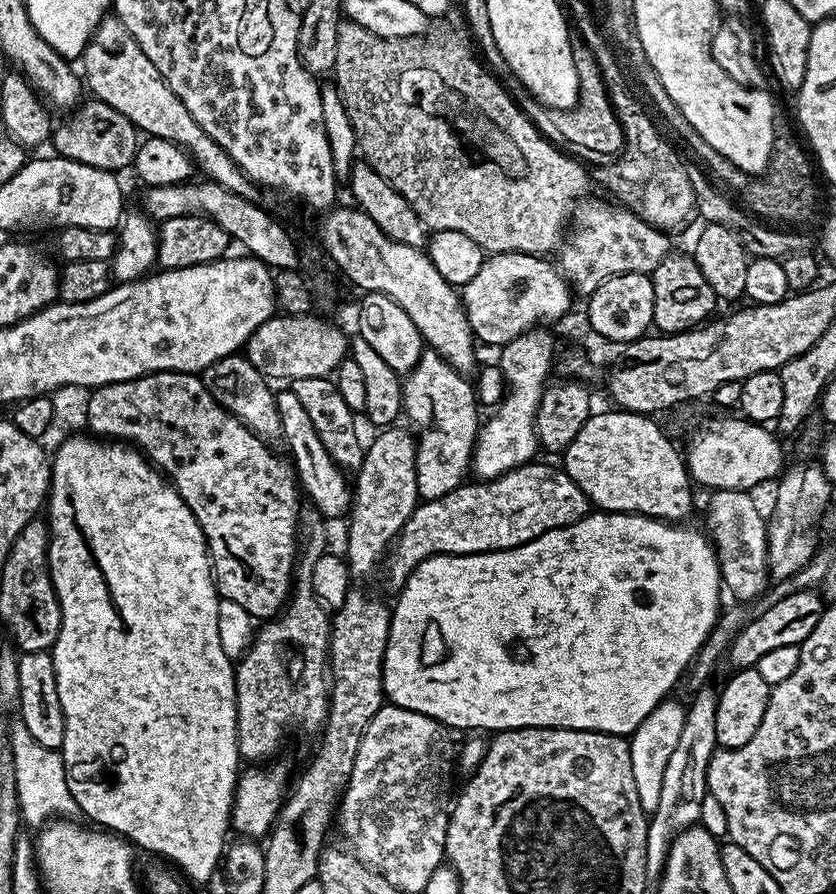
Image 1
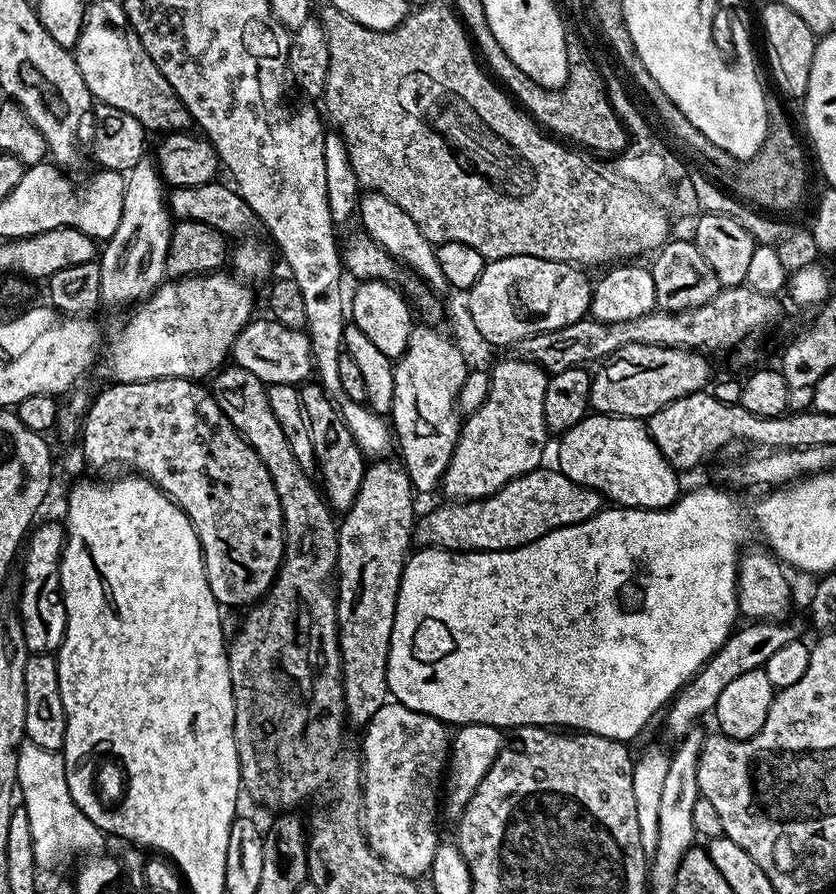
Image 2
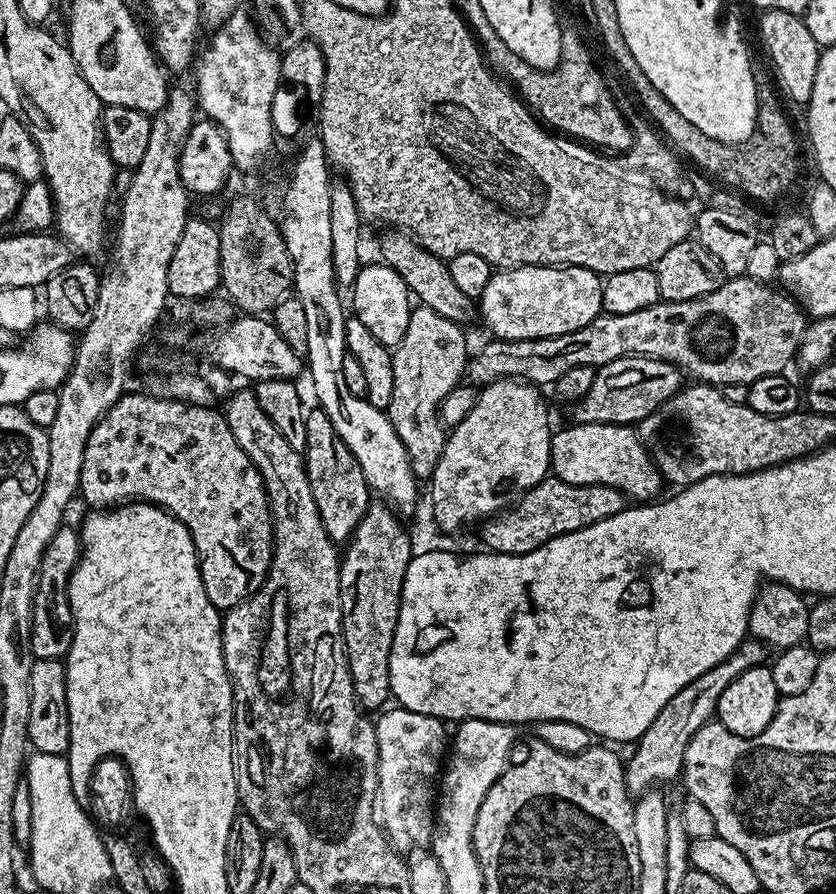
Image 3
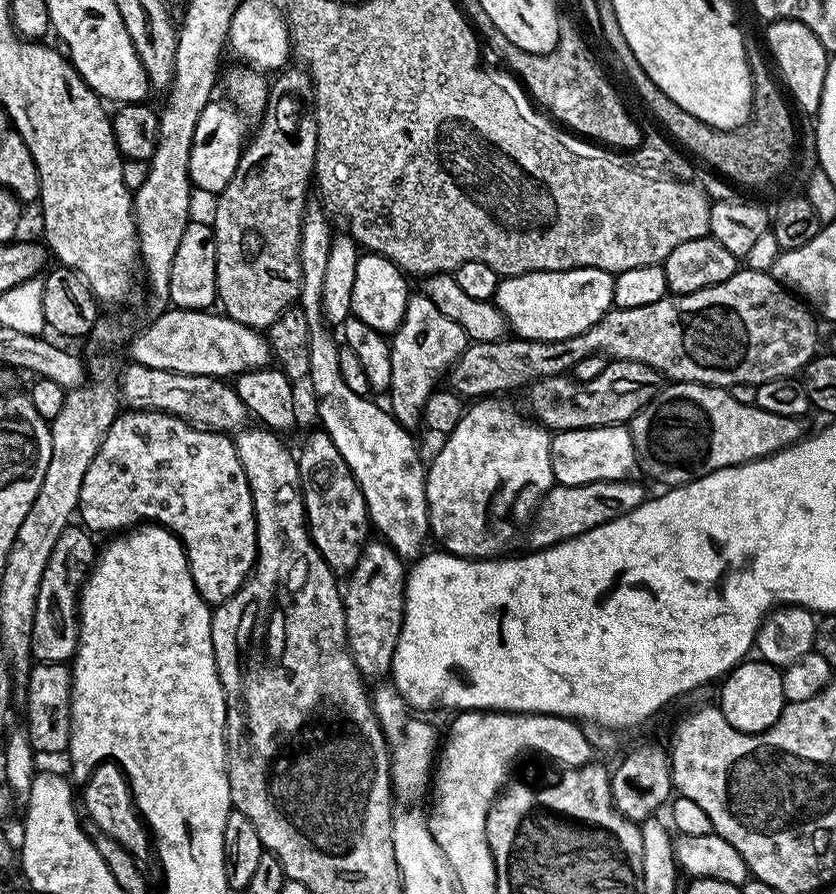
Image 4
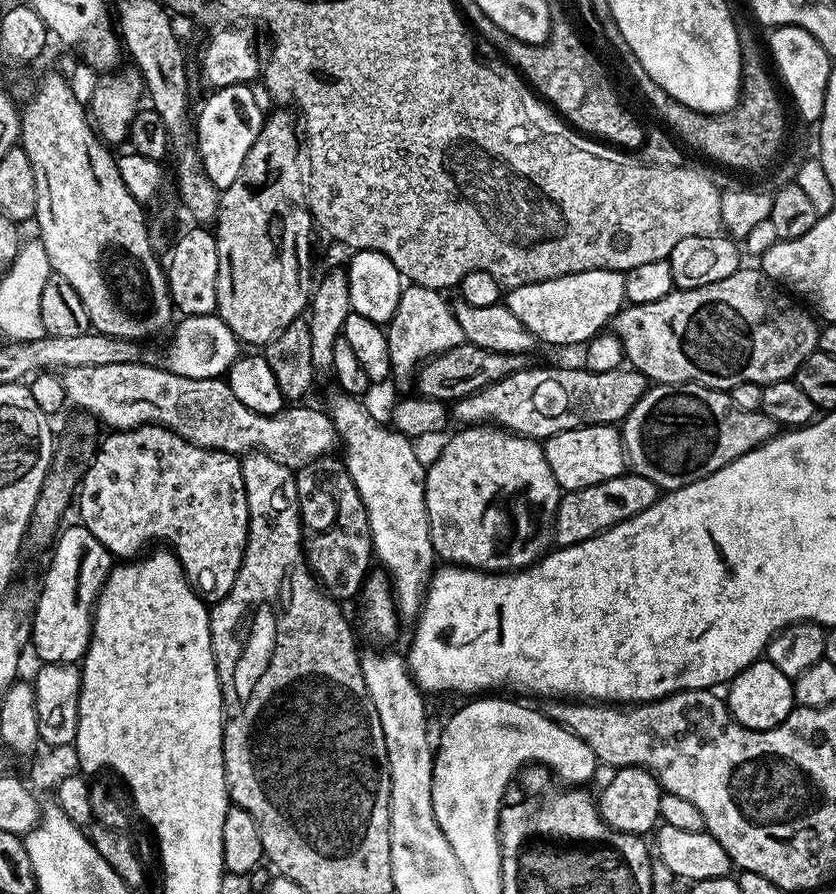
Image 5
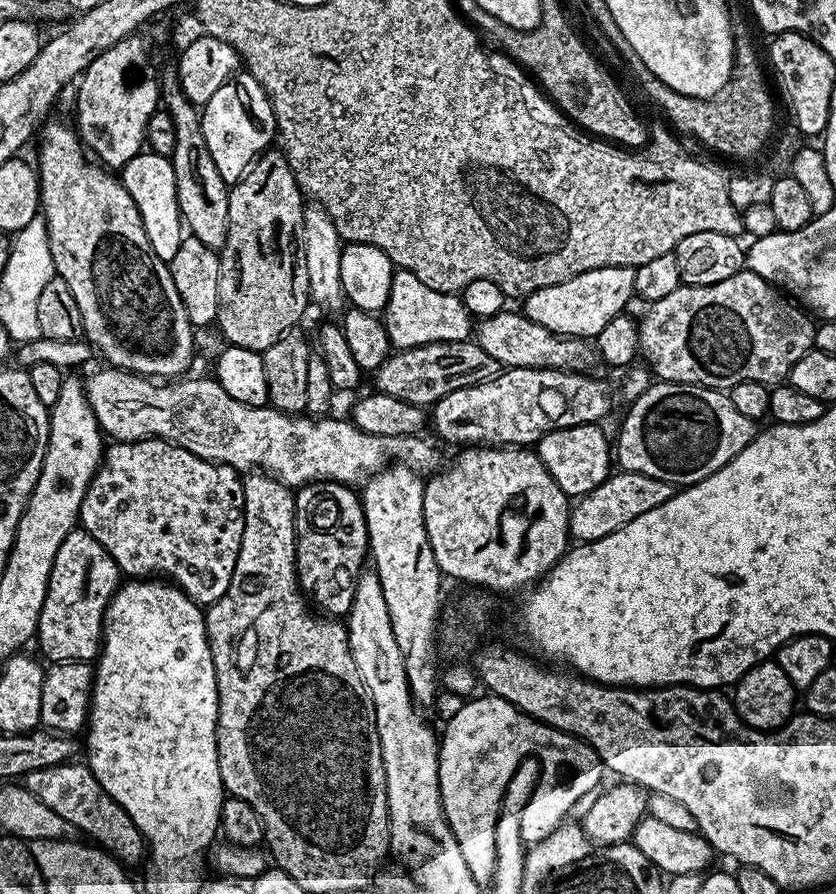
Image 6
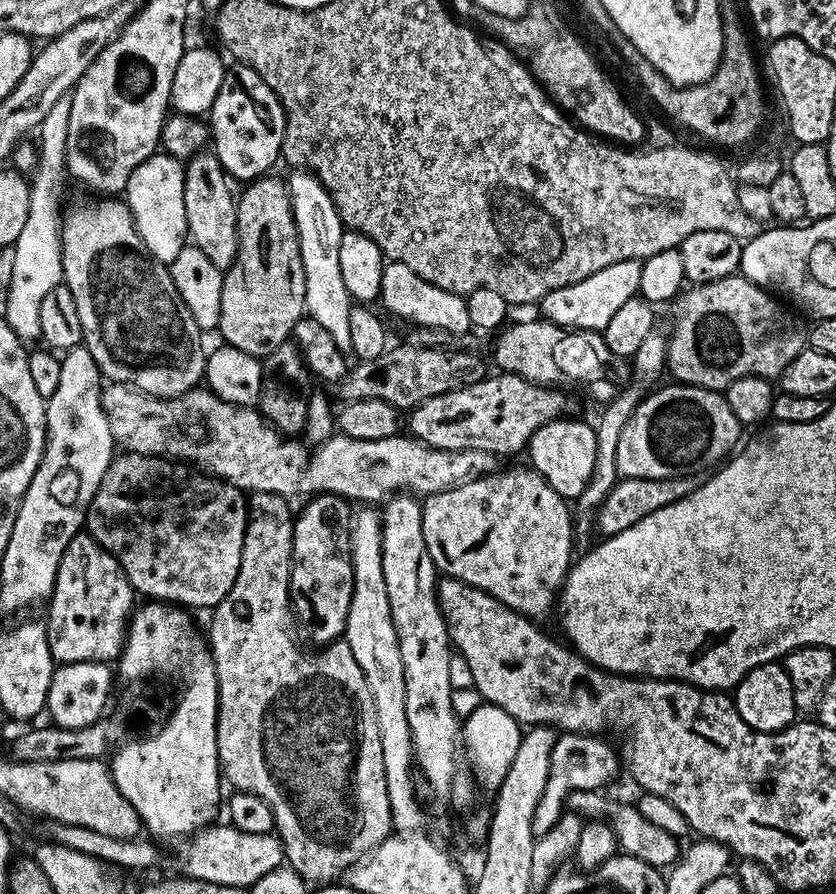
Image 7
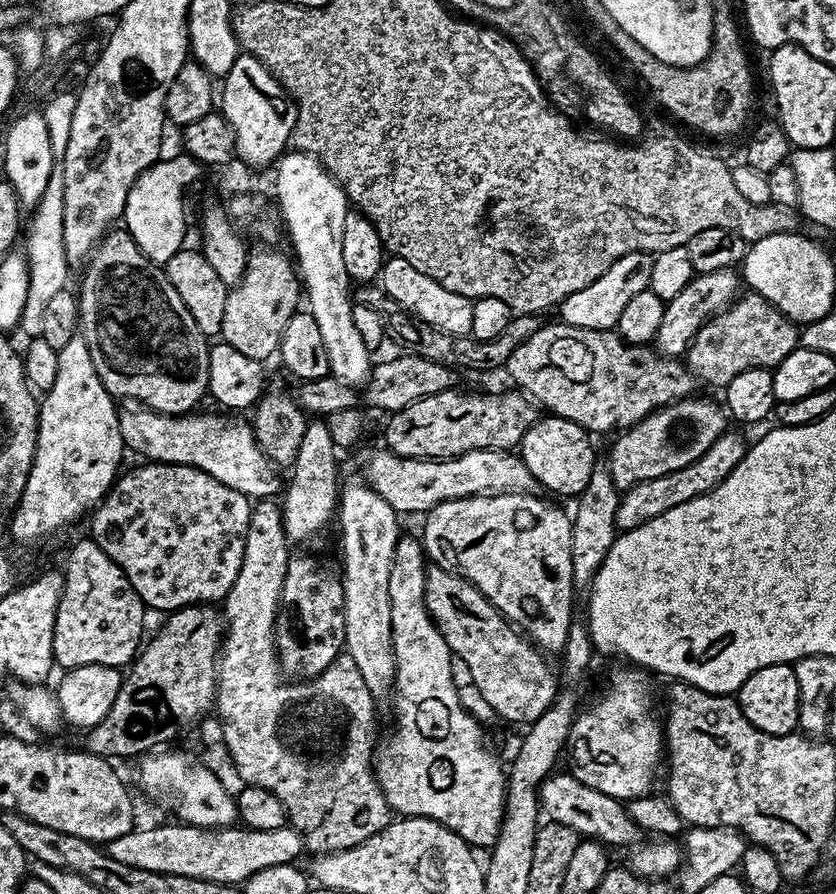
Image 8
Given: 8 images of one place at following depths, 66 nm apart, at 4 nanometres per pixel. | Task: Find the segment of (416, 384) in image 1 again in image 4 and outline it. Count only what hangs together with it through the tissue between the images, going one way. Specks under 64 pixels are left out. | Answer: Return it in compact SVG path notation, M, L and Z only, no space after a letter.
M412 294L408 297L404 321L391 333L390 343L390 411L399 424L412 430L415 424L421 423L430 394L437 391L436 379L447 373L453 362L466 351L470 341L462 326L458 326L458 322L450 322L450 318L446 318L446 314L430 302L430 298Z

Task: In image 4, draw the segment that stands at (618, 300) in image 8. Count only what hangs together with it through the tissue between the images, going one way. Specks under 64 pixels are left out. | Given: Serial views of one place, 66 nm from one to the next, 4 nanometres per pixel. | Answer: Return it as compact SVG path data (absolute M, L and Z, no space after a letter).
M571 268L557 272L531 272L517 276L505 276L500 281L494 297L496 309L504 316L509 329L522 340L561 340L574 338L574 334L582 334L594 326L614 307L613 273L597 268Z

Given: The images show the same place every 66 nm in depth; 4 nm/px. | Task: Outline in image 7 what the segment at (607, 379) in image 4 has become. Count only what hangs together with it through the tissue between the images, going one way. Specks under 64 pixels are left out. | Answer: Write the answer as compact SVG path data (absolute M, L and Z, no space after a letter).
M509 372L495 375L488 374L484 379L470 386L462 386L446 394L434 394L434 398L426 398L426 402L422 402L407 413L407 431L415 439L438 450L482 450L489 452L491 456L503 458L503 456L512 456L515 452L523 453L527 449L530 438L542 426L546 426L552 420L559 420L575 413L572 412L576 408L575 398L567 396L564 393L567 391L559 387L535 384L533 380Z

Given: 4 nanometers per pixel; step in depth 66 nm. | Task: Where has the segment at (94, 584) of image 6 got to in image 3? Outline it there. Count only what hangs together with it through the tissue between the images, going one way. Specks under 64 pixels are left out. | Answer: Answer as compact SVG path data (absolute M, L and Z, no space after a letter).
M61 526L46 546L36 575L36 593L32 607L32 655L38 660L67 657L72 645L72 611L68 601L68 583L72 568L80 557L80 534L75 527Z

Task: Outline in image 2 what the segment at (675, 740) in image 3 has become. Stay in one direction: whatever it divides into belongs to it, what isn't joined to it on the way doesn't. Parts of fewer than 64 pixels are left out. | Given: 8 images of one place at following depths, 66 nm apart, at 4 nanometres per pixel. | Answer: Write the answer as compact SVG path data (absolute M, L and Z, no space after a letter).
M789 619L787 622L748 622L737 627L729 636L728 641L714 653L704 663L704 667L672 697L667 705L668 712L668 732L675 738L682 738L687 732L693 731L696 724L704 715L711 713L716 707L718 698L734 678L739 678L742 674L750 674L750 670L758 670L764 667L764 663L770 658L770 654L775 654L786 646L786 642L799 640L805 634L804 624L800 620Z

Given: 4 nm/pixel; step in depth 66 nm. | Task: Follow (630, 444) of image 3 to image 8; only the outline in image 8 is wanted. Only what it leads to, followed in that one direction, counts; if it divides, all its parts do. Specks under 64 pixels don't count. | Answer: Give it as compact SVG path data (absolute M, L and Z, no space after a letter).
M548 414L537 419L530 430L526 430L518 445L518 455L531 479L533 476L542 487L560 496L576 498L583 492L586 482L590 482L590 474L598 463L592 440L593 437L582 426L561 416Z

